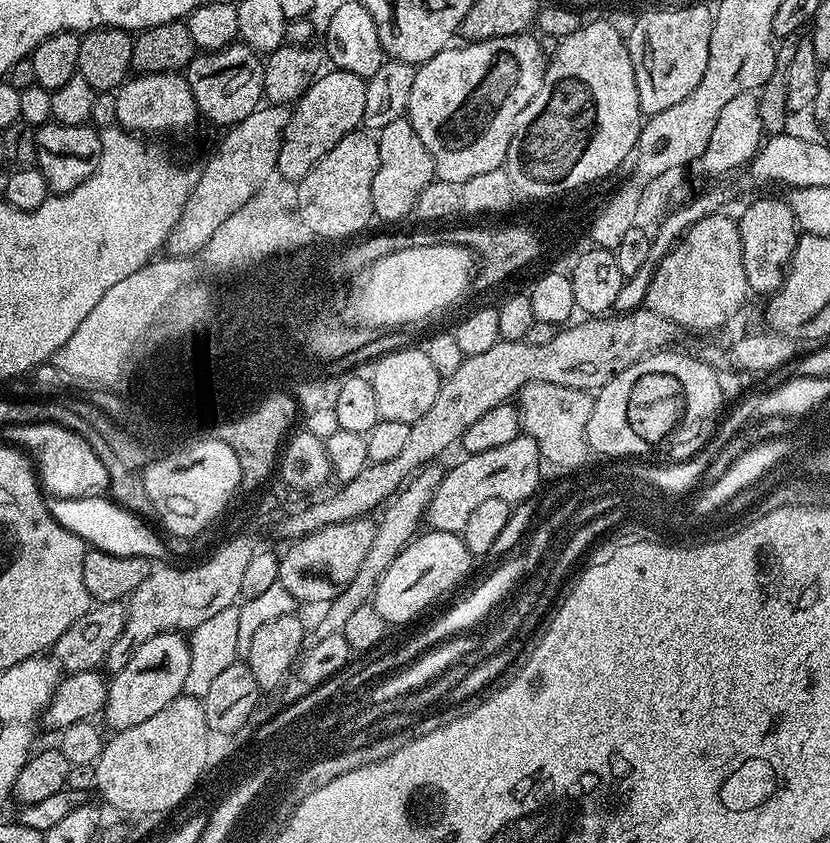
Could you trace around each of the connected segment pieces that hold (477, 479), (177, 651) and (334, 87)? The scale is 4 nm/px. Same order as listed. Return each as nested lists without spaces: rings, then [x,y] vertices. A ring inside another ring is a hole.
[[[527,434],[515,436],[506,446],[494,446],[494,450],[473,452],[463,457],[452,469],[445,471],[441,484],[434,490],[429,502],[426,524],[434,532],[463,533],[471,512],[490,498],[502,498],[513,506],[530,499],[538,492],[542,457],[538,442]]]
[[[159,632],[150,642],[142,642],[132,651],[130,662],[111,677],[108,697],[104,703],[102,720],[112,727],[113,733],[130,730],[146,718],[154,718],[158,710],[170,706],[184,691],[186,674],[190,667],[189,641],[178,632]]]
[[[328,70],[323,74],[317,75],[316,81],[311,84],[306,90],[306,94],[302,94],[302,98],[297,100],[292,108],[292,117],[290,122],[286,126],[284,136],[282,137],[282,146],[278,150],[278,162],[276,163],[276,172],[284,175],[286,178],[290,178],[292,181],[300,181],[306,174],[310,174],[310,170],[314,165],[328,153],[330,150],[334,150],[334,146],[341,140],[346,134],[357,131],[364,123],[364,111],[366,110],[366,82],[358,74],[350,74],[349,72],[341,72],[339,70]]]

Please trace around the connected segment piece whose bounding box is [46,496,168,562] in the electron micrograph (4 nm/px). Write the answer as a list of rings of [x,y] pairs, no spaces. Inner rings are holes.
[[[49,497],[48,512],[56,521],[74,534],[78,534],[87,545],[104,553],[123,557],[146,557],[154,562],[167,557],[166,543],[150,528],[147,521],[130,514],[107,497]]]

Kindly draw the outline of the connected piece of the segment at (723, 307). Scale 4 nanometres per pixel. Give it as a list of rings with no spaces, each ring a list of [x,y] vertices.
[[[719,211],[691,224],[685,236],[655,265],[648,287],[647,307],[662,314],[662,318],[670,318],[681,329],[697,328],[700,332],[708,332],[711,328],[720,328],[743,306],[744,299],[750,296],[746,270],[742,266],[740,226],[733,217],[731,220],[724,215],[723,211]]]

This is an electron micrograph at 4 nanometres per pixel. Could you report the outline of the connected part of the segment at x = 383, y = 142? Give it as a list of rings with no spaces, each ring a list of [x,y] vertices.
[[[402,119],[398,122],[390,122],[390,126],[379,129],[378,132],[378,174],[374,174],[374,190],[372,191],[372,210],[377,221],[379,220],[404,220],[407,216],[411,217],[416,210],[418,202],[418,194],[422,194],[422,190],[426,190],[426,186],[430,186],[430,182],[437,179],[436,167],[434,166],[434,158],[430,158],[430,150],[426,150],[426,146],[422,146],[422,138],[418,138],[418,134],[414,134],[414,126],[408,119]]]

